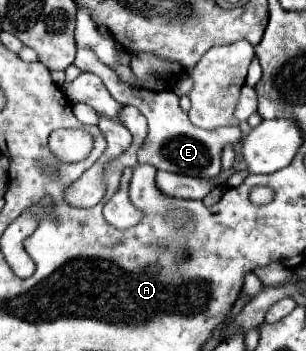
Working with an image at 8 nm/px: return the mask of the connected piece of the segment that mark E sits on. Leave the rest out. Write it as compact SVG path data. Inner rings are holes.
M77 47L77 57L73 61L73 65L77 65L81 71L91 71L95 75L99 75L105 83L105 87L109 89L109 93L121 103L121 105L135 105L149 123L149 133L147 139L143 143L143 147L139 149L139 163L147 163L153 165L161 171L173 171L173 173L181 173L181 175L189 175L189 177L207 177L213 179L221 173L221 153L225 147L233 147L241 141L241 131L239 127L221 127L221 129L213 129L213 131L205 131L195 127L187 113L179 107L179 97L173 91L163 91L163 93L153 93L147 89L133 89L125 83L121 83L117 79L117 75L103 63L99 63L99 59L87 49L87 47Z

